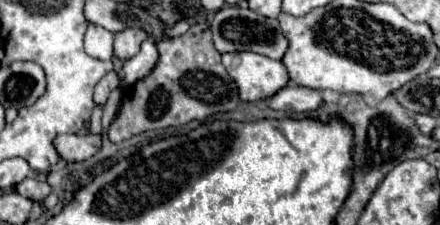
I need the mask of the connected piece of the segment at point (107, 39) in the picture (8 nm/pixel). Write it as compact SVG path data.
M88 25L86 37L84 37L84 49L94 59L112 59L112 39L114 35L106 31L100 25Z

